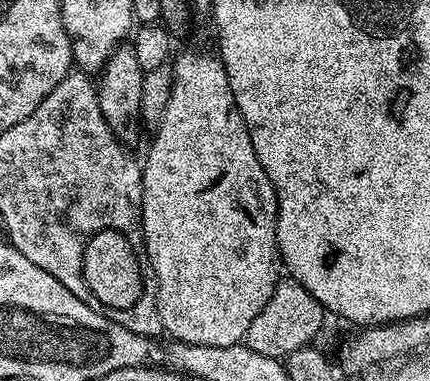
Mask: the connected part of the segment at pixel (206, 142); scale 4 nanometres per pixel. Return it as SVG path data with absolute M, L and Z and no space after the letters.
M182 50L173 55L172 65L174 67L174 83L172 84L172 96L168 96L168 108L164 108L162 119L158 122L156 129L153 131L154 139L150 142L150 151L146 154L146 162L141 163L142 167L142 239L146 245L146 255L150 261L150 271L154 273L154 285L158 296L158 311L160 312L160 320L162 321L162 329L175 342L187 342L188 344L200 344L201 346L236 346L245 339L248 328L252 328L252 320L256 320L256 316L260 316L260 308L264 308L264 304L268 304L268 300L272 296L272 292L278 287L280 281L280 255L278 253L278 197L272 188L272 184L268 180L268 176L264 172L264 168L260 164L260 160L256 160L256 148L252 148L252 140L248 128L244 124L244 120L240 116L240 108L236 104L236 100L232 96L232 88L228 84L228 72L224 68L221 57L217 53L205 54L202 50Z

